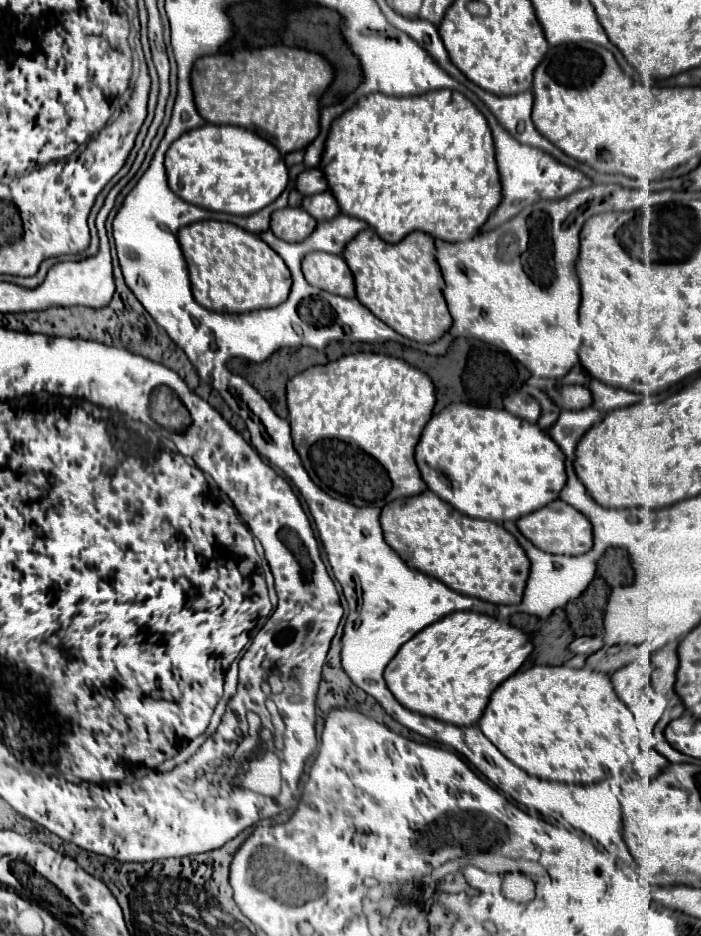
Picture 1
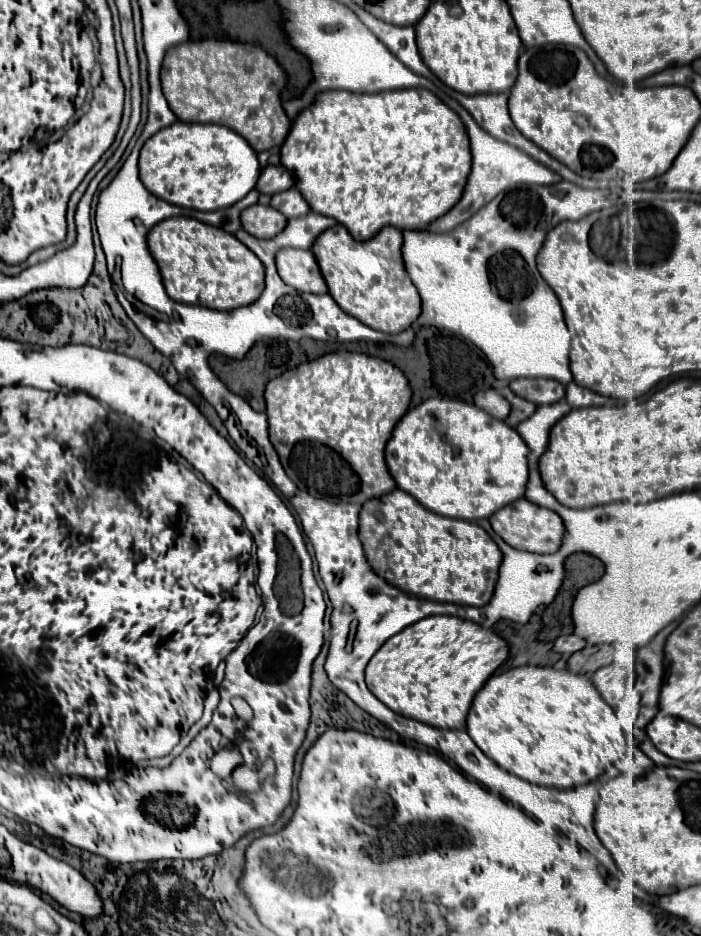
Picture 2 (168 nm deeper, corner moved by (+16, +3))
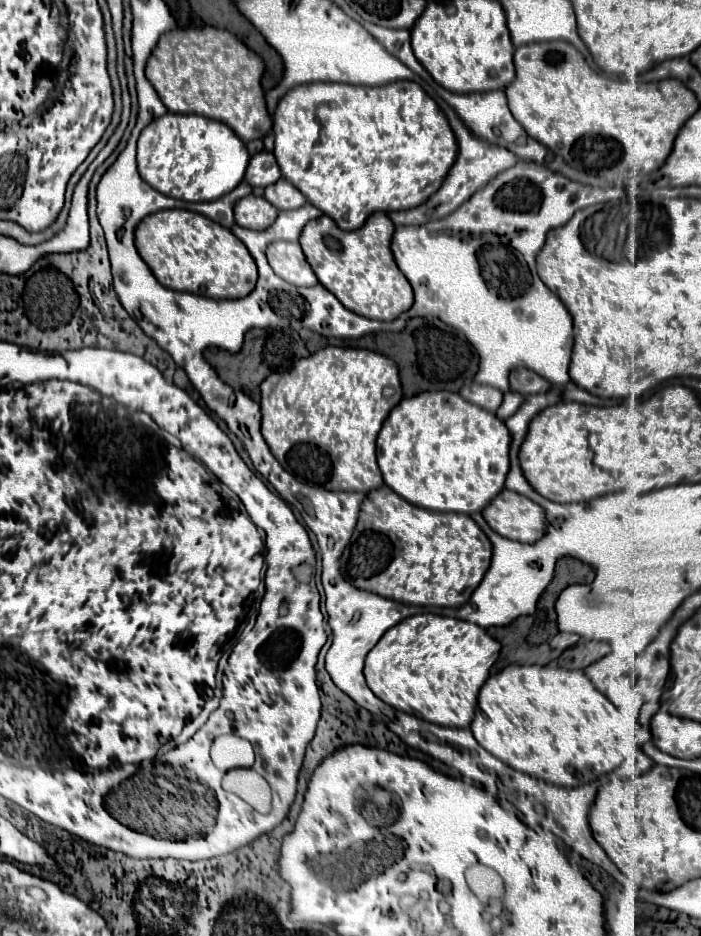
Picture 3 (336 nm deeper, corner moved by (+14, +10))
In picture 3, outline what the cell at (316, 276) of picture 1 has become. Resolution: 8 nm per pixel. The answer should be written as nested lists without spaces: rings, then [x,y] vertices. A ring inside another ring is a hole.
[[[274,242],[266,250],[268,262],[274,272],[294,286],[316,286],[318,278],[298,242]]]

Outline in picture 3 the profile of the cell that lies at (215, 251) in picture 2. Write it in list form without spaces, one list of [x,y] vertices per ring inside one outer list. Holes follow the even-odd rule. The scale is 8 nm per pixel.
[[[162,210],[146,216],[136,228],[136,248],[156,280],[178,292],[198,296],[244,298],[258,280],[258,270],[246,246],[224,226],[190,210]]]

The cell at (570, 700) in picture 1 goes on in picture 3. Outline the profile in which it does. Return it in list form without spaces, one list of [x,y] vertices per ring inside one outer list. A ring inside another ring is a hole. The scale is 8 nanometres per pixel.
[[[554,663],[545,666],[512,664],[490,676],[480,690],[476,716],[470,730],[478,744],[504,764],[558,786],[588,784],[598,776],[618,768],[628,756],[630,748],[636,750],[636,742],[632,734],[628,734],[618,708],[594,688],[586,674],[580,670],[558,668]]]

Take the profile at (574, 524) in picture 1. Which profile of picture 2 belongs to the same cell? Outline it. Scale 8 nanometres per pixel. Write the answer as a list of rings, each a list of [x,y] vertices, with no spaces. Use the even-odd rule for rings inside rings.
[[[528,499],[514,501],[512,505],[506,505],[504,509],[496,511],[490,517],[490,525],[510,547],[530,551],[530,553],[556,553],[564,535],[562,519],[554,511],[546,507],[538,507]]]

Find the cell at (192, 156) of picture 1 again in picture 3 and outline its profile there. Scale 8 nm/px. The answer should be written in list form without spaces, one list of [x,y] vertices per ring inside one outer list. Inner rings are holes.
[[[168,112],[166,116],[152,120],[138,138],[138,172],[142,180],[148,182],[154,190],[186,202],[210,202],[232,192],[244,180],[248,162],[250,154],[246,144],[234,134],[234,130],[230,130],[230,126],[198,114]]]

